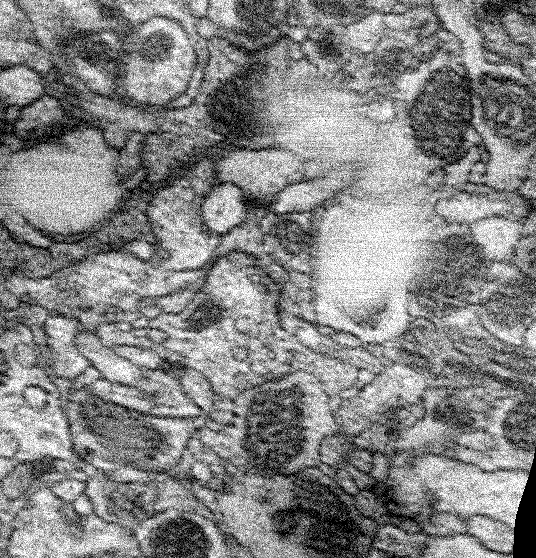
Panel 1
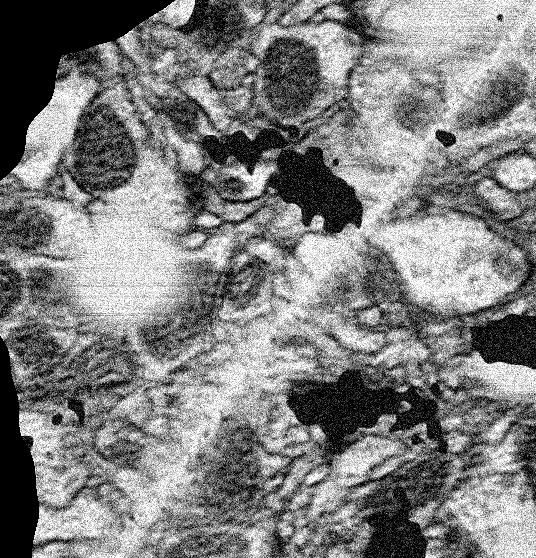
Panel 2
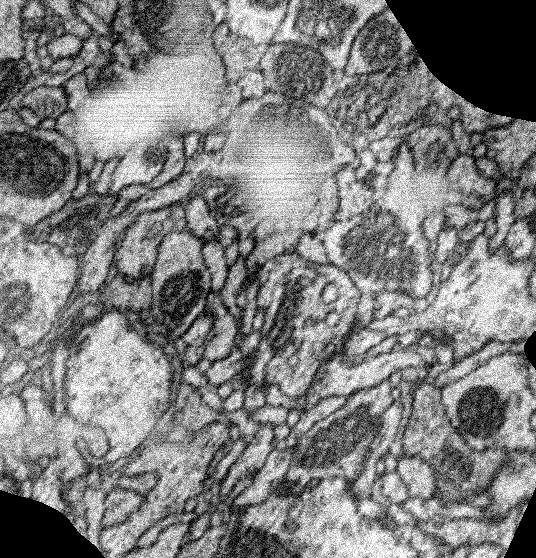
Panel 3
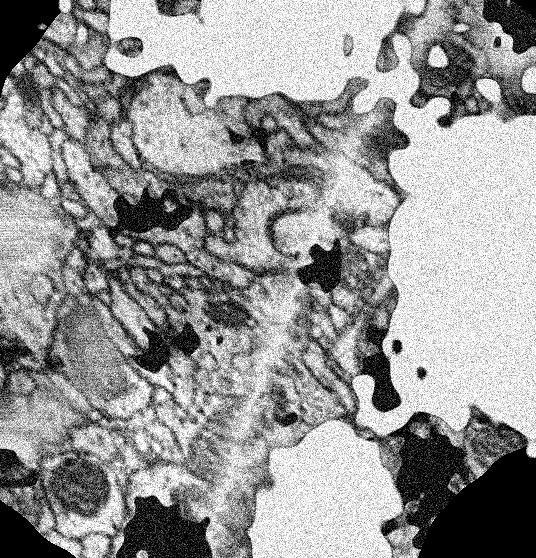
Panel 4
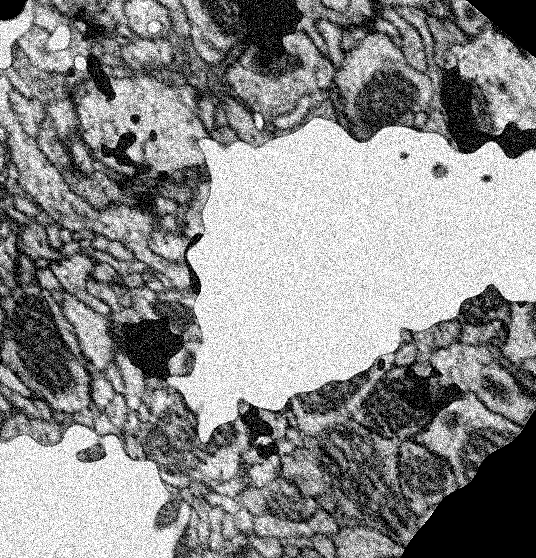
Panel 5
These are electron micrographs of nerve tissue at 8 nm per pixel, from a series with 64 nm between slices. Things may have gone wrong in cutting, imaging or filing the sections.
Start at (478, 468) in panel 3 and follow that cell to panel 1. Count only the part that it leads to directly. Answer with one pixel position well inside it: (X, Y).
(171, 496)

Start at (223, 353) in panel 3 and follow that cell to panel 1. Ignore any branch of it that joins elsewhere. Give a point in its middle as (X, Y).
(174, 215)

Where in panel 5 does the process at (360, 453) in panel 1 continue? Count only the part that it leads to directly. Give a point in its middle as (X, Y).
(229, 530)

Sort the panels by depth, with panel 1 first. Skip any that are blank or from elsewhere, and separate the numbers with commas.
1, 4, 5, 2, 3

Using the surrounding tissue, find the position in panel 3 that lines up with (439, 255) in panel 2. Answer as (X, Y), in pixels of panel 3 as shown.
(112, 374)

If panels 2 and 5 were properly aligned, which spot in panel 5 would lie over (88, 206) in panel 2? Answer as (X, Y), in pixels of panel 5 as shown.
(461, 333)

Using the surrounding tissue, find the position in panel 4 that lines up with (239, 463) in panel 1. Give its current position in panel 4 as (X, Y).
(176, 454)

